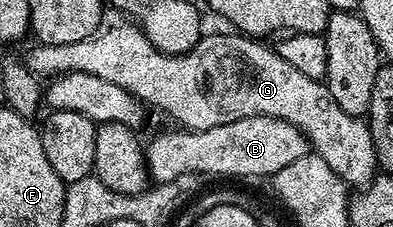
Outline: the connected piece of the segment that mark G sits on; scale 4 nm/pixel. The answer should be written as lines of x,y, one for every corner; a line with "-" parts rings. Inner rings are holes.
130,23
131,25
115,25
112,29
104,28
102,31
95,34
94,37
85,39
81,43
65,43
64,45
41,45
36,44
35,50
32,51
28,57
25,57
25,63
32,71
40,78
50,79
59,76
61,73
88,73
89,75
98,75
100,79
106,79
109,83
117,83
117,87
125,87
125,91
129,91
134,95
136,102
147,105
152,105
155,109
160,109
163,113
168,113
173,120
176,121
176,126
182,127
187,131
198,131
201,129
212,129
218,125
225,123
233,123
237,119
245,119
246,117
256,117
257,115
265,115
266,117
280,117
289,123
293,123
306,135
310,148
321,159
325,159
325,163
342,179
348,186
359,185
355,187
366,187
375,180
377,176
377,162
375,160
375,140
371,134
370,124
363,117
354,117
346,113
337,105
333,98
329,95
326,84
323,81
314,81
309,79
309,75
301,75
301,71
297,71
297,67
289,67
289,63
285,63
285,59
281,59
281,55
274,48
266,49
264,42
259,39
252,39
246,35
236,35
231,33
211,33
200,36
200,39
188,53
163,53
157,47
153,47
153,43
143,30
139,28
138,24

